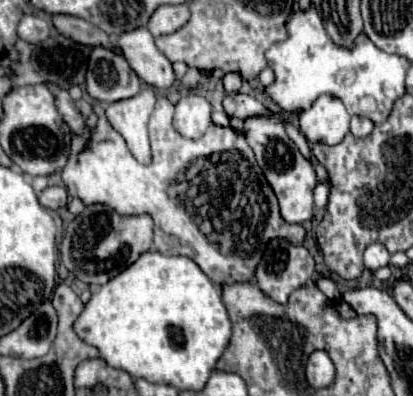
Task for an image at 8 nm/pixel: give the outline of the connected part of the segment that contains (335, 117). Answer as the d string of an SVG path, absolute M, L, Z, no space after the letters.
M320 96L310 110L300 114L300 132L306 136L308 142L324 142L324 144L338 144L350 132L350 114L346 112L344 104L334 96Z

